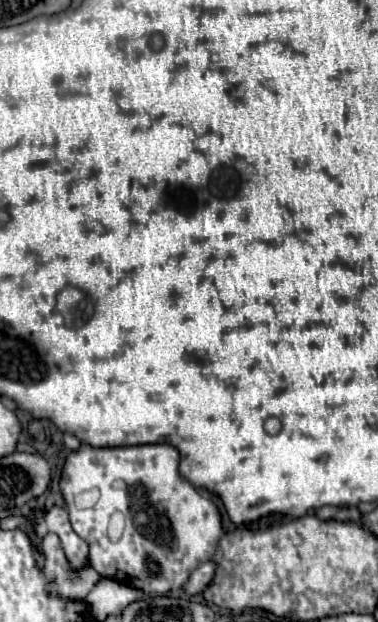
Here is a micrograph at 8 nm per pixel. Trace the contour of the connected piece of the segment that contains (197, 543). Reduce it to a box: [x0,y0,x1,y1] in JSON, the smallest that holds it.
[60,443,225,595]

